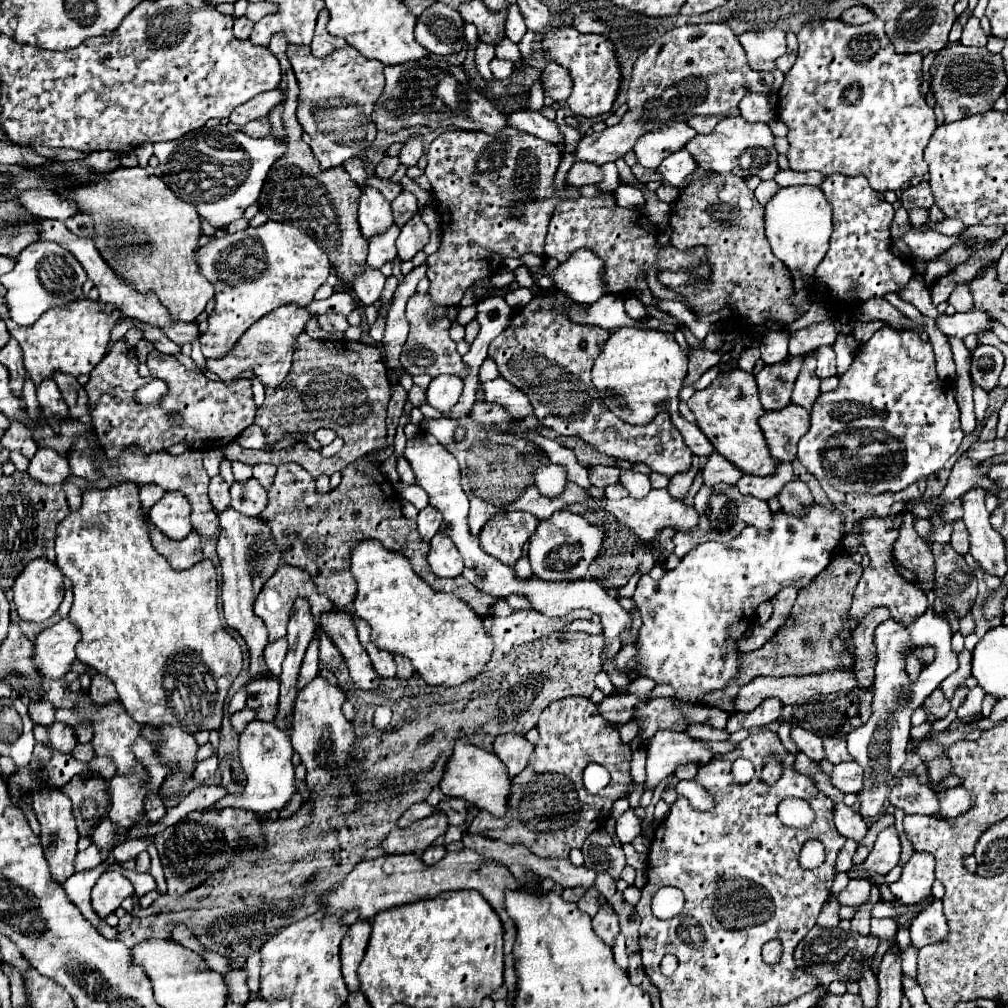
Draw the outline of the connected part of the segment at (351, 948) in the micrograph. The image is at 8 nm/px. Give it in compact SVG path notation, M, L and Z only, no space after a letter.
M358 920L348 928L348 934L342 940L342 974L348 986L348 992L360 992L358 980L358 966L364 958L366 946L370 938L370 924L366 920Z

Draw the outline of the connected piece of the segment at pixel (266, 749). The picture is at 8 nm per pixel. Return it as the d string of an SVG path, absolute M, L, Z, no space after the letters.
M252 720L246 730L240 734L240 762L242 766L250 766L244 772L250 772L250 784L244 788L242 794L228 796L220 802L220 808L244 808L256 814L270 814L272 810L282 810L296 792L296 778L292 766L292 744L290 738L276 728L272 722Z

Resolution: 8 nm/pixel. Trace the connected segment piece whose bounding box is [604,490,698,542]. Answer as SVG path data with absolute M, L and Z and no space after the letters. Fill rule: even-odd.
M650 490L644 498L622 498L622 500L606 500L604 512L614 514L618 524L628 526L638 538L650 542L654 540L664 528L672 526L678 532L688 532L698 524L698 512L694 506L686 506L682 500L672 498L666 490Z

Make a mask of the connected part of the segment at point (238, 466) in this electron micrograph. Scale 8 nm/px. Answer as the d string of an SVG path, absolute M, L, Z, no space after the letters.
M232 462L232 470L234 470L234 478L236 482L246 482L252 478L252 466L242 464L242 462Z

